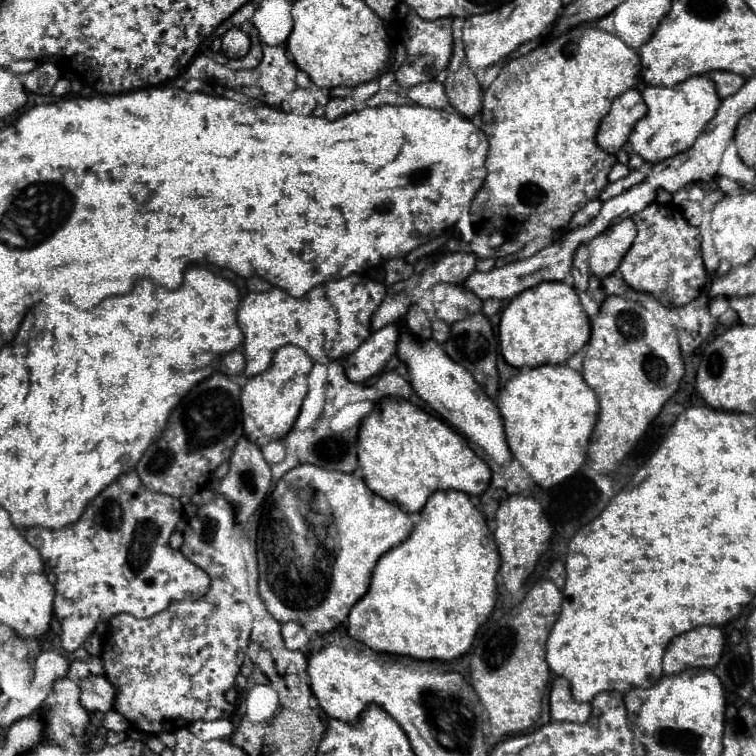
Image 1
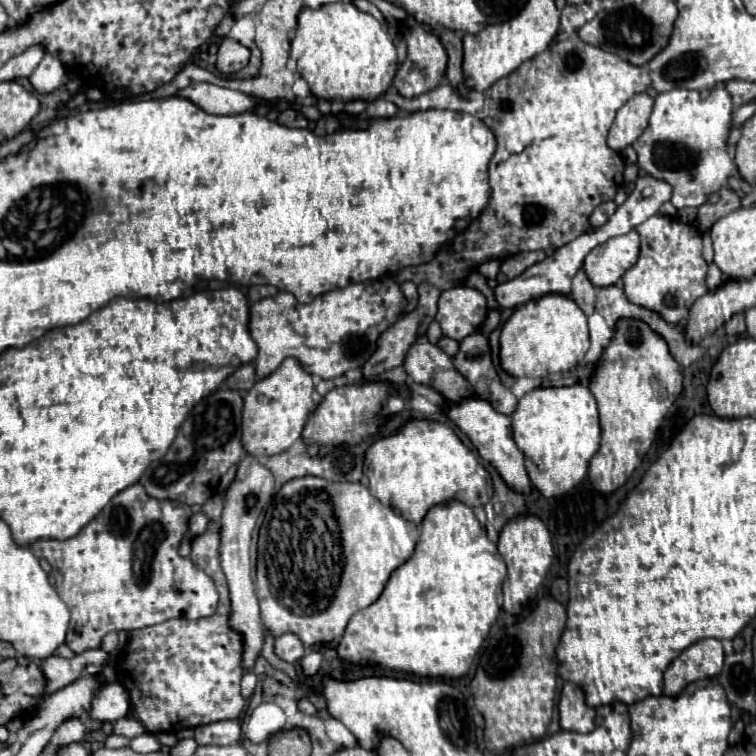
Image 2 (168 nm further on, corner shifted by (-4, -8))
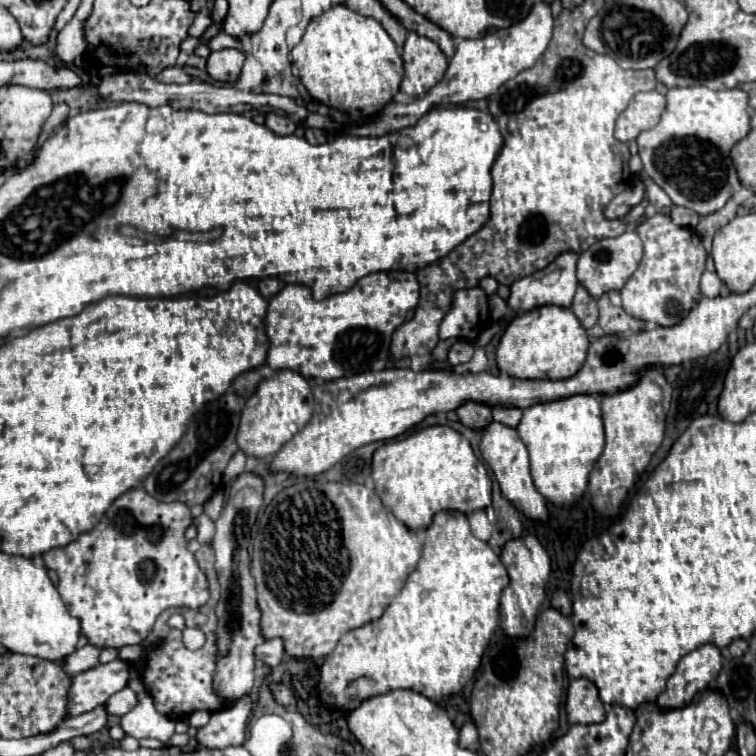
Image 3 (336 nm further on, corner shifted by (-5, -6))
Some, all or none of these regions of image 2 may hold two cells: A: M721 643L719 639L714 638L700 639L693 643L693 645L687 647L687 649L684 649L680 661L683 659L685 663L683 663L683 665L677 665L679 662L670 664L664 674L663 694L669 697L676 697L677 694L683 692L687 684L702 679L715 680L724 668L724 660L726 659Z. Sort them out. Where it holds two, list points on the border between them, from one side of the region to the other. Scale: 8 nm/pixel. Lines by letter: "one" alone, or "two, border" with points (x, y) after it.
A: one

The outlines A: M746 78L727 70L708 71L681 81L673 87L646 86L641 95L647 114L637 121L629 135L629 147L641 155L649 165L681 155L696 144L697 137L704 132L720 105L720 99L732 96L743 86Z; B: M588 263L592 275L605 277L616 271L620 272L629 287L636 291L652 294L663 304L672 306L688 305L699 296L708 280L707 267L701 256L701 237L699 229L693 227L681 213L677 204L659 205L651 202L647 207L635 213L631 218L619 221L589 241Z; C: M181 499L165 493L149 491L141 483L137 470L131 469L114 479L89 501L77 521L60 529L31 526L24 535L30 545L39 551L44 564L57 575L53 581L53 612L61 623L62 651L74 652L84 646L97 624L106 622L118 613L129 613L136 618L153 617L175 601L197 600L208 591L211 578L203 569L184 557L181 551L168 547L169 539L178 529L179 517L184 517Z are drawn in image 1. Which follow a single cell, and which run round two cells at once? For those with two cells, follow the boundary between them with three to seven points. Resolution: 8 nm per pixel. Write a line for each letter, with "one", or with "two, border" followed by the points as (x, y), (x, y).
A: two, border (707, 74), (708, 78), (715, 85), (716, 94), (720, 98)
B: two, border (631, 218), (636, 228), (636, 234), (622, 256), (617, 270)
C: one

